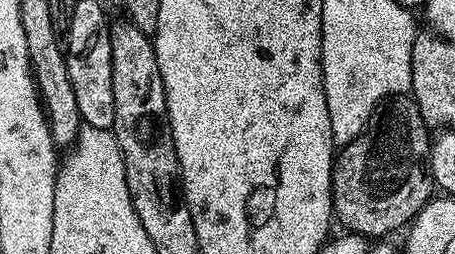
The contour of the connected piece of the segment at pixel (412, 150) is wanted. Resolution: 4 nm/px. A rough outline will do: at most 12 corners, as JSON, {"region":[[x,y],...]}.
{"region":[[393,97],[340,148],[331,211],[385,237],[435,191],[431,131]]}

